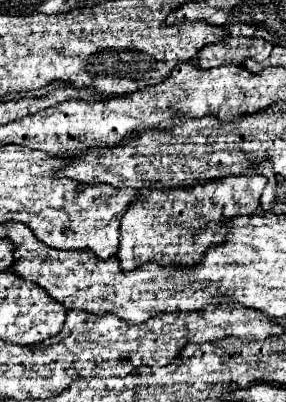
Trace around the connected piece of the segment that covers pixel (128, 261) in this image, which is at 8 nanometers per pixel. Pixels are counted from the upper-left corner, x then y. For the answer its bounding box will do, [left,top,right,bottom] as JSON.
[118,165,266,271]

